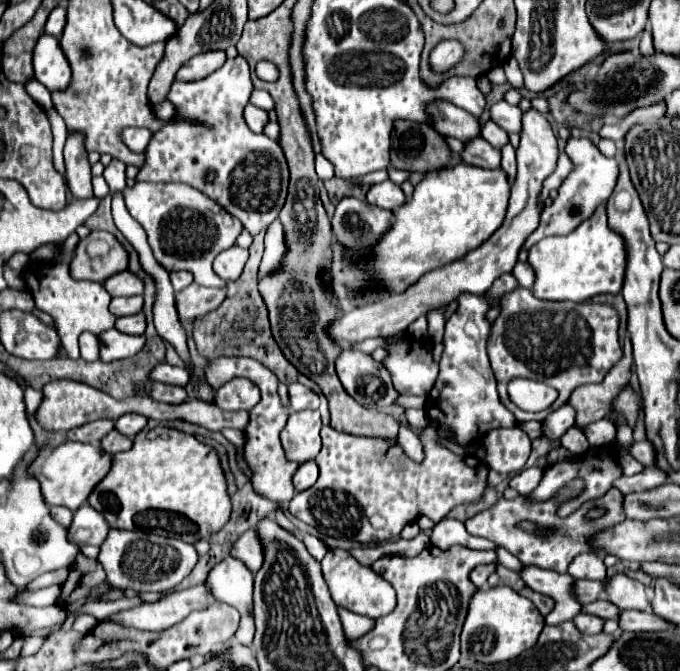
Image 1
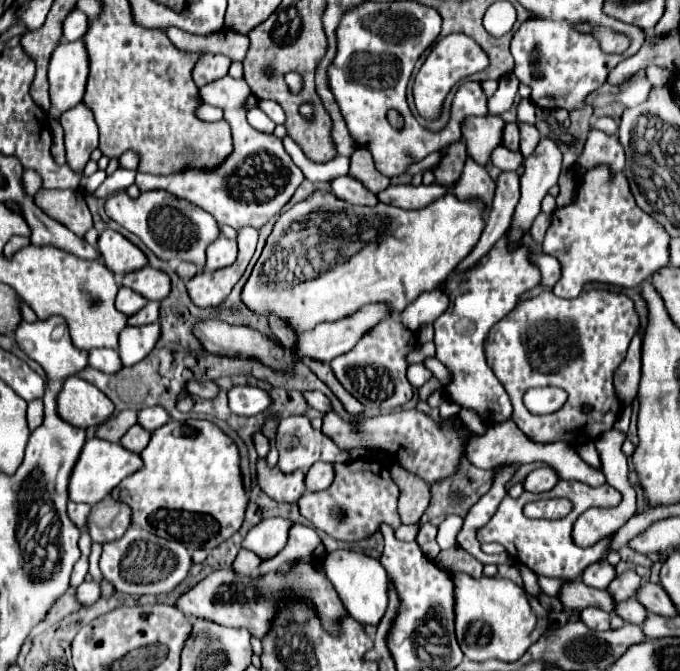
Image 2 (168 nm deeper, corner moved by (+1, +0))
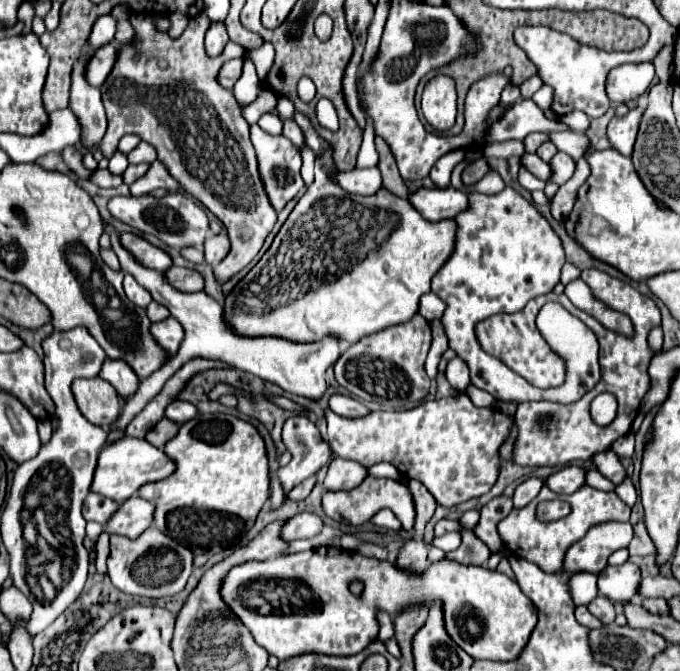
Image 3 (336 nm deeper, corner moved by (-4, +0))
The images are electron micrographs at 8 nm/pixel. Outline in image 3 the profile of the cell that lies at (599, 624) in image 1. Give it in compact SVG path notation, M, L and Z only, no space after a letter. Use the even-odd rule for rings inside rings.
M598 595L598 597L588 605L588 611L590 611L594 617L598 617L604 625L610 625L610 623L614 621L614 617L616 617L616 607L614 607L614 603L612 603L608 597L604 597L604 595Z

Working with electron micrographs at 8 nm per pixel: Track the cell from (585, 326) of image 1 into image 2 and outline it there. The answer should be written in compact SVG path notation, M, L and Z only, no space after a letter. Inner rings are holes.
M541 291L537 297L517 303L517 307L503 319L499 325L491 329L485 341L485 355L487 363L493 369L495 377L503 383L505 391L511 397L513 405L513 421L515 425L533 441L537 443L553 443L553 441L567 441L573 447L597 439L601 433L609 431L621 413L621 403L617 403L615 389L613 389L613 371L625 359L625 351L629 347L631 337L639 329L639 317L633 309L633 301L621 293L609 291L583 291L575 299L561 299L549 291ZM527 387L561 387L567 391L567 403L551 413L551 415L529 415L521 397ZM589 405L591 409L585 411L583 407Z

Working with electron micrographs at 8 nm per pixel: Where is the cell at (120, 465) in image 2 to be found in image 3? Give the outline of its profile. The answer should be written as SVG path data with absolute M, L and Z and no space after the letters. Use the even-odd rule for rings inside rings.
M122 437L120 441L104 447L104 451L100 453L92 491L122 503L124 499L130 499L142 485L166 479L174 471L176 471L176 465L172 463L172 459L168 459L168 455L164 455L164 449L150 445L146 439Z

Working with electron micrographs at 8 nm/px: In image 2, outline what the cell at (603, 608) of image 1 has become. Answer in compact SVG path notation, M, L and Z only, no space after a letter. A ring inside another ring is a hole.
M627 599L623 603L615 603L615 611L613 613L619 615L621 619L625 619L625 621L637 623L637 625L641 625L645 621L645 615L647 615L647 611L635 599Z

